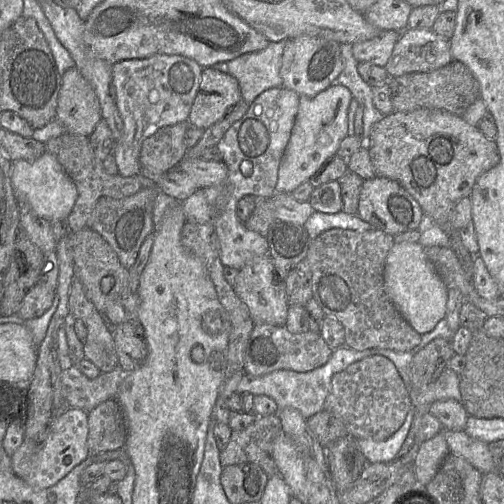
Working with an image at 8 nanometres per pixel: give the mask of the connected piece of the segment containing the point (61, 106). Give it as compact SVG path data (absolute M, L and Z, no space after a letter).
M75 66L67 70L61 77L55 119L64 126L65 132L89 136L102 119L96 93Z

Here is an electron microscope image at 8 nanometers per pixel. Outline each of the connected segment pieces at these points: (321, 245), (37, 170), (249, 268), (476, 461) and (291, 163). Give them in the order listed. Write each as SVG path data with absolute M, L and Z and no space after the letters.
M332 228L311 240L307 261L313 298L325 315L336 318L345 330L345 345L354 350L410 351L422 336L404 319L386 294L384 270L394 236L373 228L358 232Z
M48 151L33 161L13 161L11 164L11 182L16 199L27 200L32 210L49 222L51 220L65 221L77 198L77 189L72 179L56 157Z
M269 255L257 256L239 269L234 282L234 290L248 307L255 323L286 326L289 303L284 280L277 275Z
M445 430L450 453L463 457L482 474L495 472L489 444L468 436L464 431Z
M337 83L314 97L299 96L298 112L278 170L276 193L290 194L302 183L309 181L328 159L337 155L341 141L348 136L348 108L352 98L350 90Z

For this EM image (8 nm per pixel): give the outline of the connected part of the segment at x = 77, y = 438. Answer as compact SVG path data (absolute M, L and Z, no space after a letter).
M68 408L62 413L53 415L48 423L48 435L39 445L24 437L22 444L10 456L12 472L30 486L39 489L49 488L64 478L89 456L87 413L79 408Z

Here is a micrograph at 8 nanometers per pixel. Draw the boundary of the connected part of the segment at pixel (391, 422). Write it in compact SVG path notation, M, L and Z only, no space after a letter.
M382 355L365 357L335 374L323 410L341 420L353 439L384 441L397 432L412 404L408 389L391 360Z

